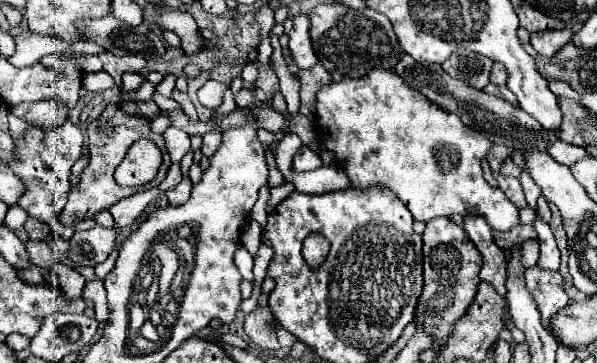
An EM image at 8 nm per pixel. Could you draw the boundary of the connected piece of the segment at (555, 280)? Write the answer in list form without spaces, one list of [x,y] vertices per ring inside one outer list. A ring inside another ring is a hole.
[[[536,264],[526,270],[526,284],[542,314],[542,324],[546,326],[546,322],[550,322],[550,316],[568,304],[568,296],[562,288],[562,276]]]

